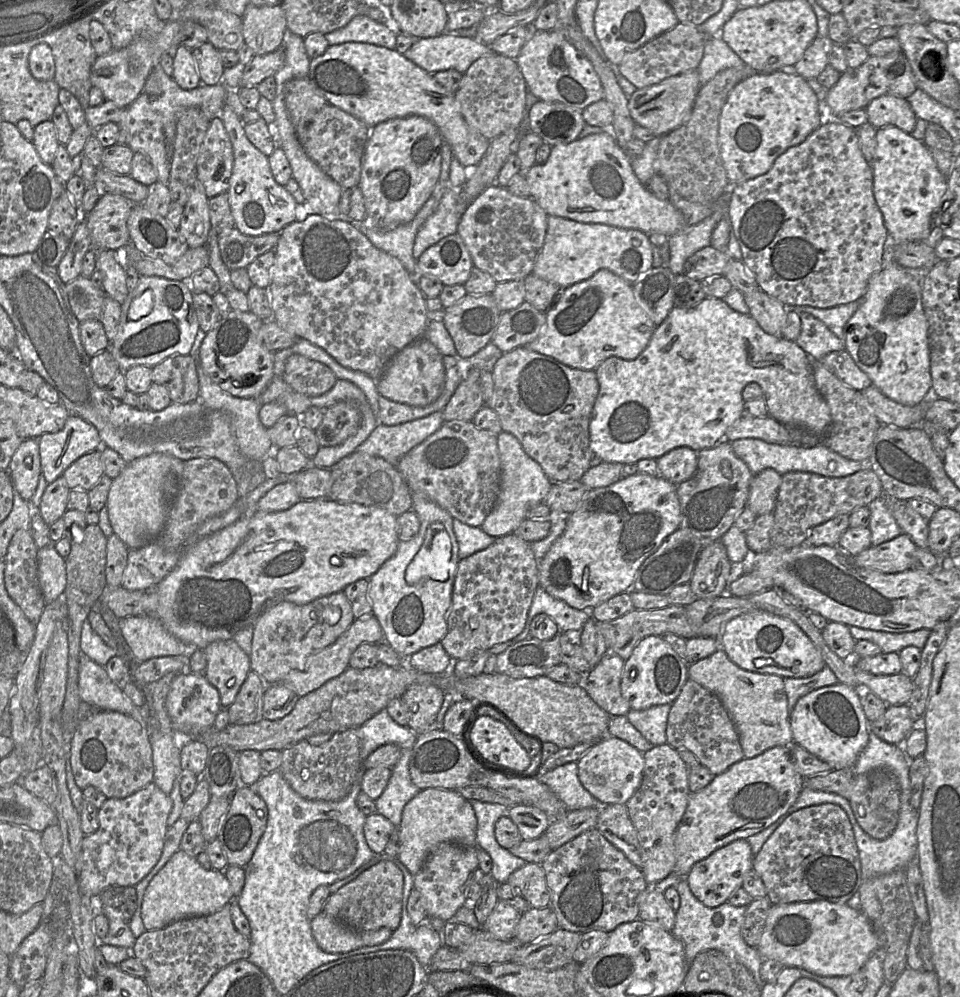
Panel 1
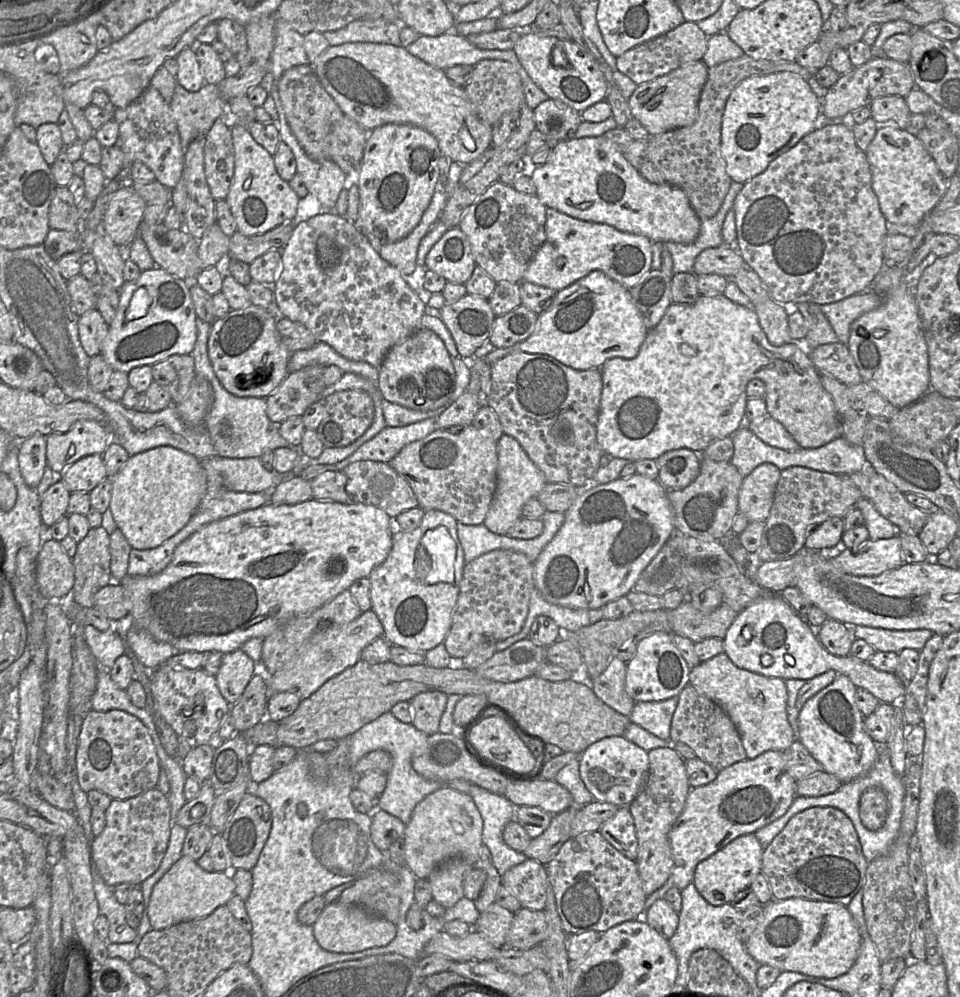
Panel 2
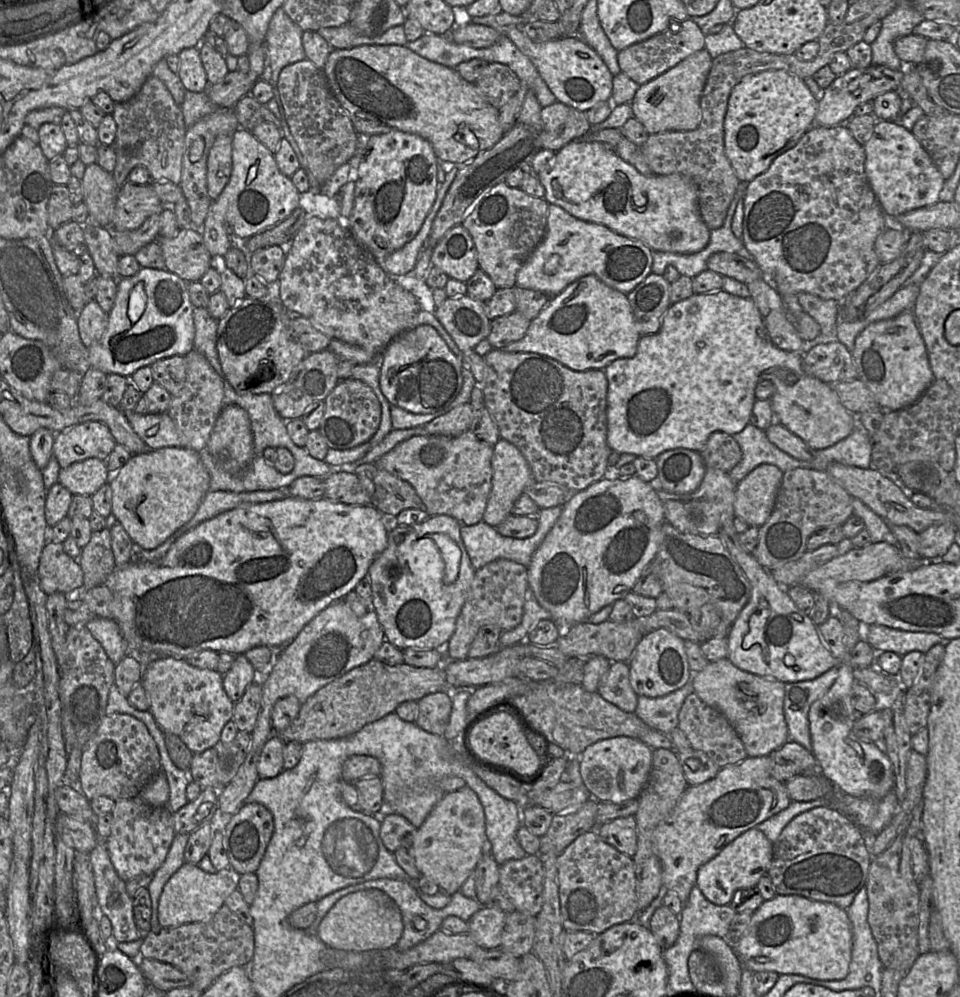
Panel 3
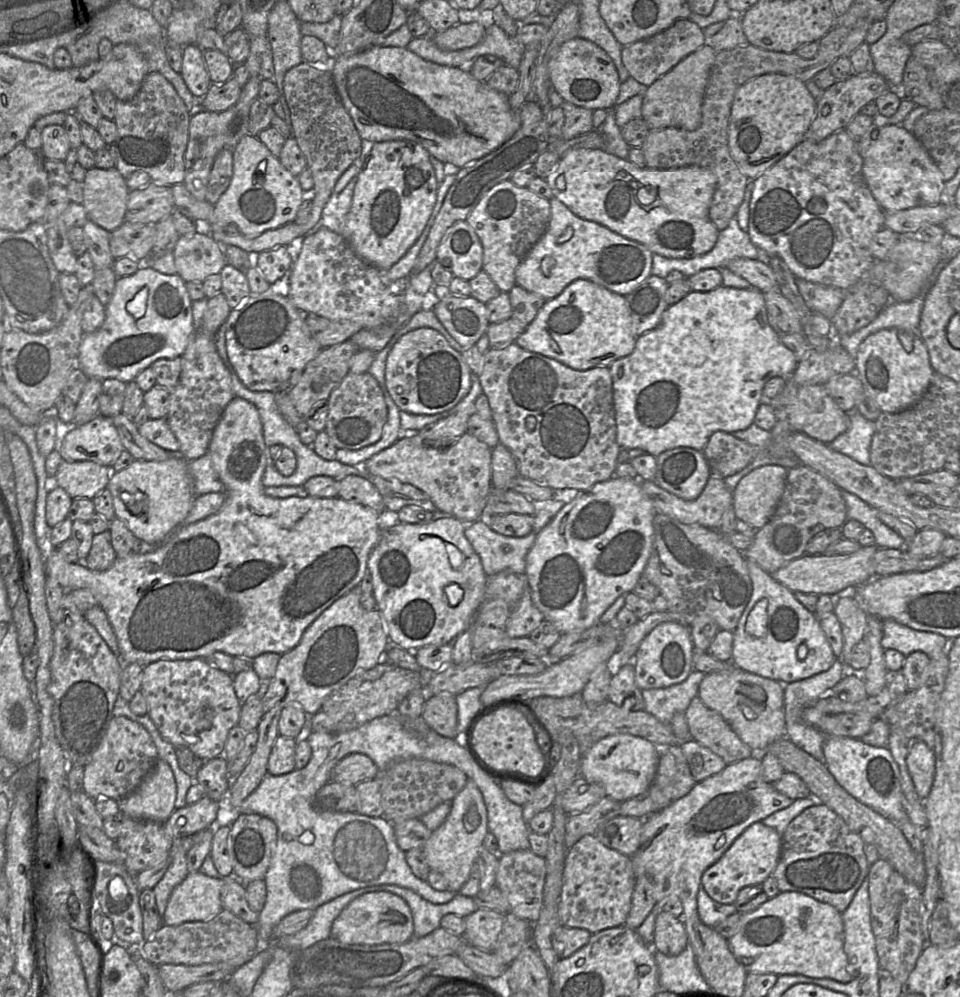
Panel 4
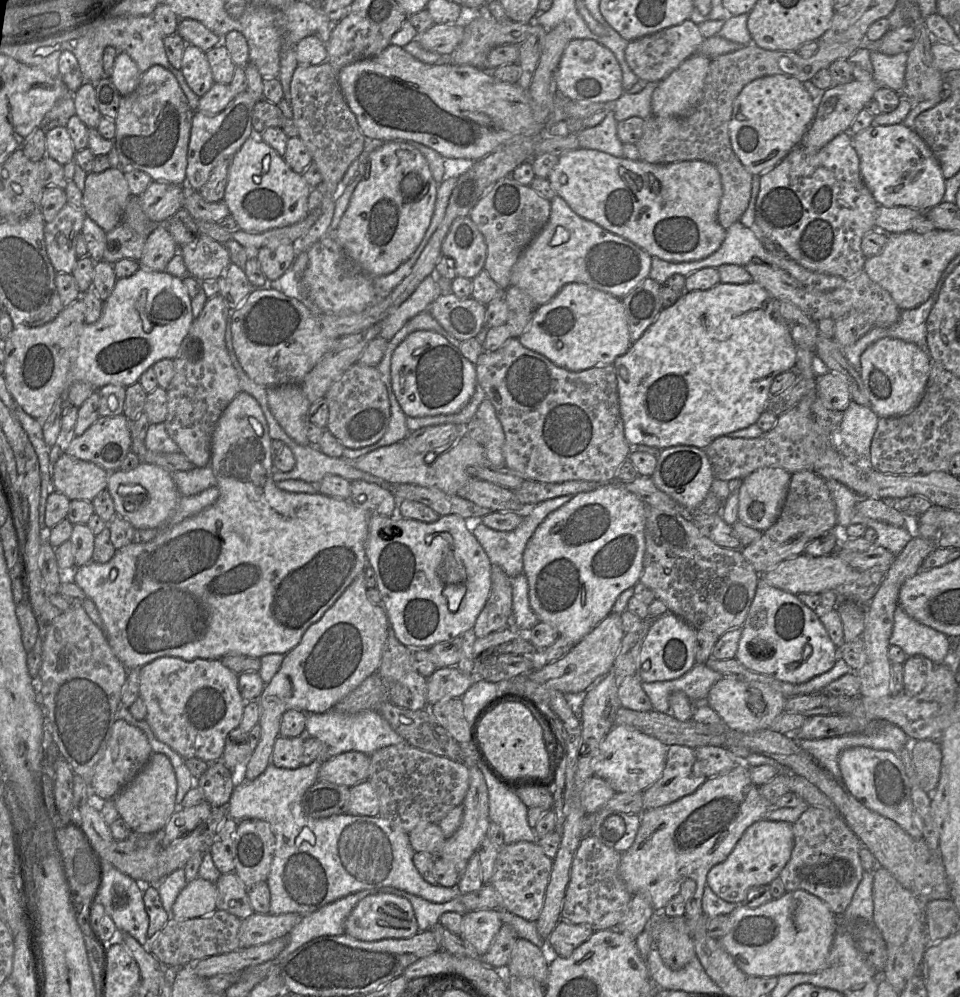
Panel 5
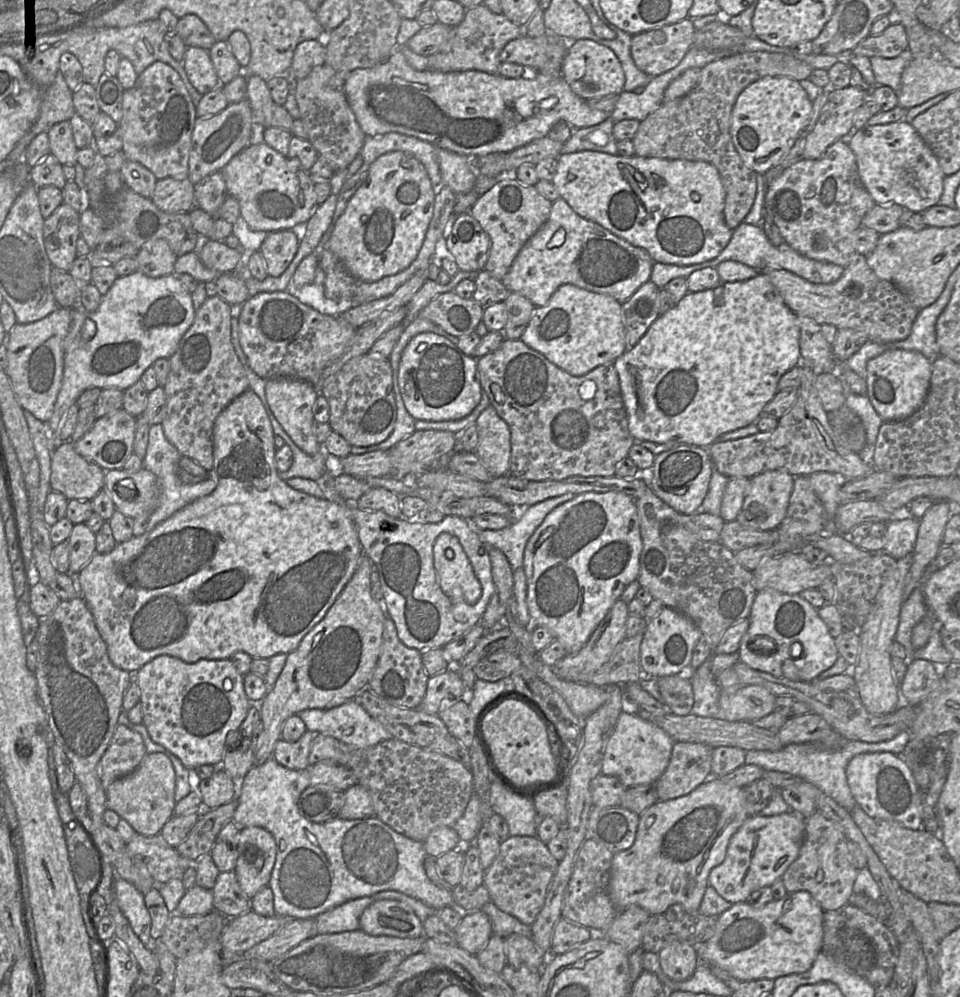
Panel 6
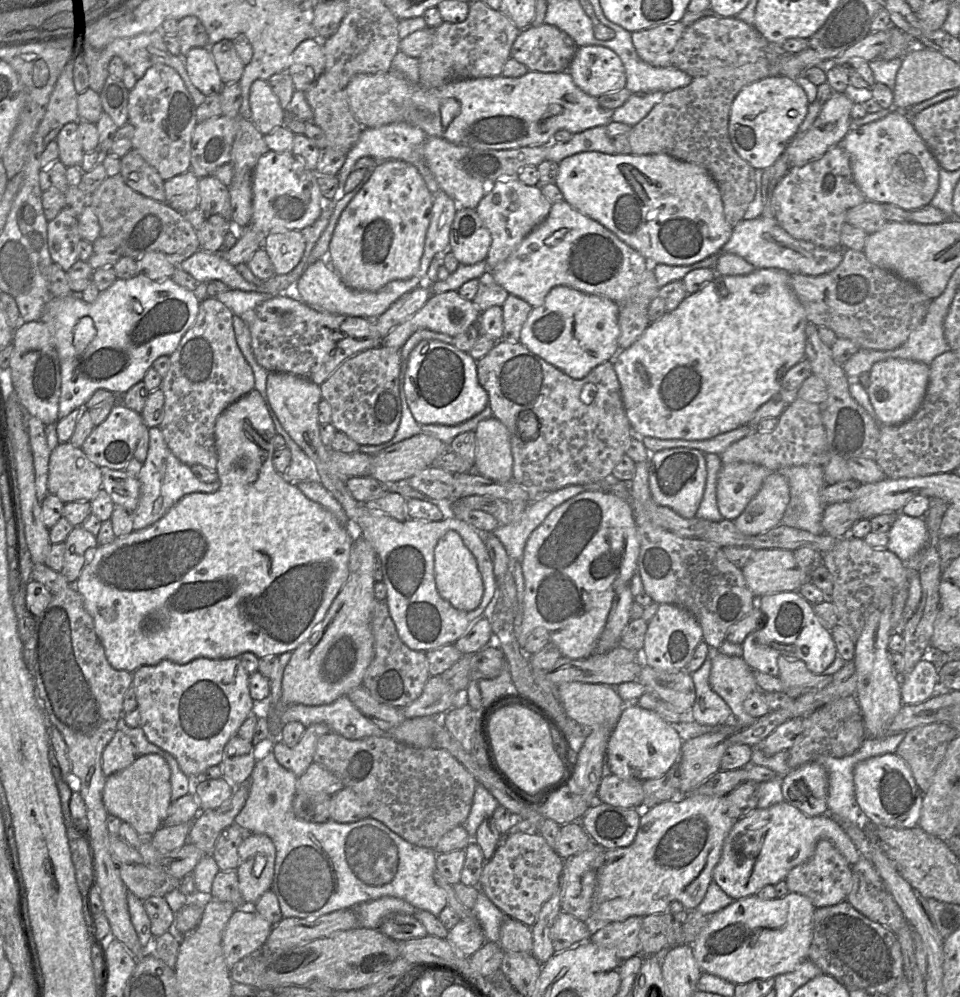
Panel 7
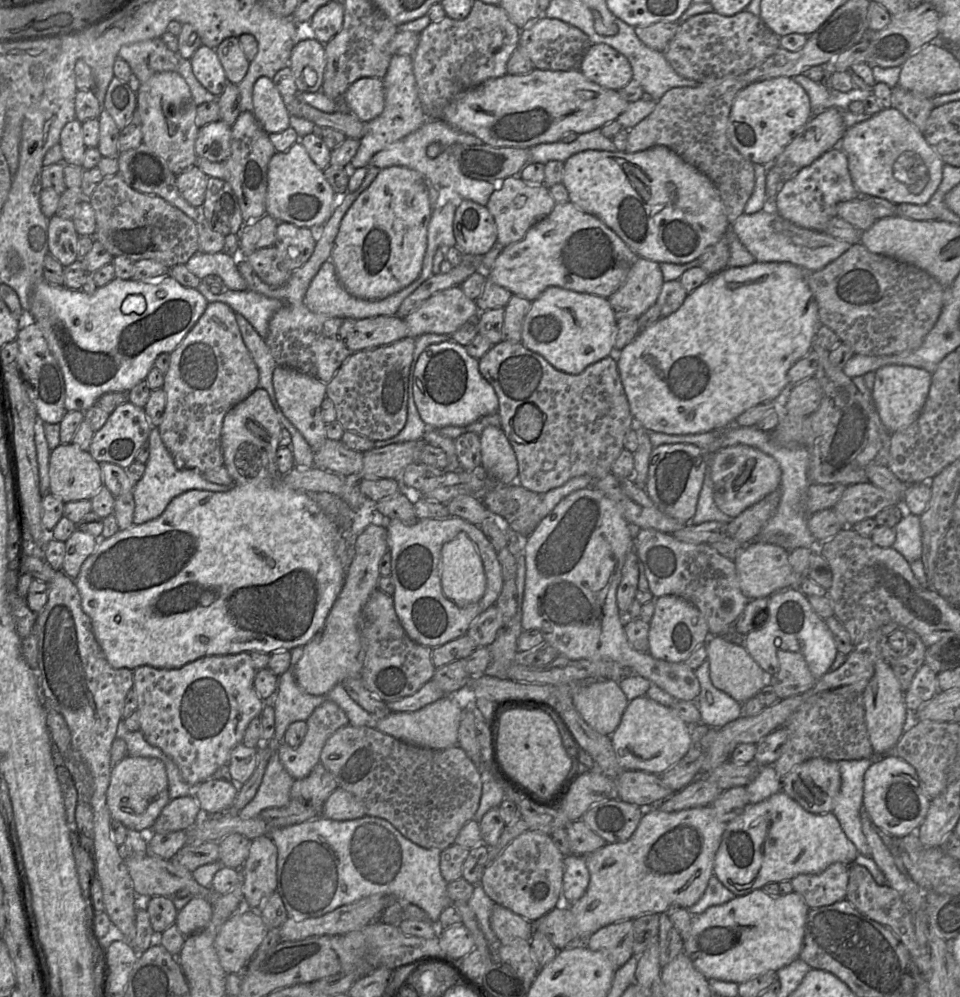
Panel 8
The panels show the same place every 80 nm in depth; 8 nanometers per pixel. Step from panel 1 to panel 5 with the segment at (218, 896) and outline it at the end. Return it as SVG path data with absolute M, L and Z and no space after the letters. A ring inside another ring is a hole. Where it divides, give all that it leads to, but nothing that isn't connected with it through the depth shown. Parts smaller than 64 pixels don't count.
M196 877L178 894L172 907L171 917L191 919L209 915L217 909L216 901L216 884Z

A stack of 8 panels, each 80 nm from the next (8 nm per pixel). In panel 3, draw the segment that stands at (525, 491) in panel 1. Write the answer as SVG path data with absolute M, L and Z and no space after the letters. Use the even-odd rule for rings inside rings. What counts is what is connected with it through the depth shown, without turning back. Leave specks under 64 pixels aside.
M500 438L493 446L492 489L483 520L488 525L497 527L512 515L515 501L533 481L529 464L520 450Z

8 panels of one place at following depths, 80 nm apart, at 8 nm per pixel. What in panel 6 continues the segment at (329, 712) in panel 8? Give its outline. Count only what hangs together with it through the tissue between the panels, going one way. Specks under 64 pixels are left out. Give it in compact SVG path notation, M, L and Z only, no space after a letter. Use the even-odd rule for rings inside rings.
M306 731L295 742L279 739L273 751L273 758L282 766L291 770L303 770L310 767L308 757L312 741L318 732Z

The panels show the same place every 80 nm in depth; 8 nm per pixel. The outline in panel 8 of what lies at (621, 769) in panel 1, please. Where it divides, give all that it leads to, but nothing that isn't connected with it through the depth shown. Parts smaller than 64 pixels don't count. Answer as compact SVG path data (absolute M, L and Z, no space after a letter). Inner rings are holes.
M643 695L628 702L620 723L610 738L617 761L624 770L660 775L689 750L690 728L671 707Z

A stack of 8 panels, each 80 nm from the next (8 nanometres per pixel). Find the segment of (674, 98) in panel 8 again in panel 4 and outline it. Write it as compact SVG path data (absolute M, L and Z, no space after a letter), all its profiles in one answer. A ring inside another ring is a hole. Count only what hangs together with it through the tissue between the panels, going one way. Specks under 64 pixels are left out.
M861 18L851 26L833 26L818 41L818 51L812 59L801 58L795 52L773 52L753 45L716 52L702 102L700 126L693 131L674 127L650 129L641 146L646 167L671 169L696 165L712 171L717 177L717 186L709 208L709 217L719 231L727 228L731 219L737 215L750 181L731 157L728 145L729 120L736 90L745 82L768 73L793 76L802 82L811 80L818 72L830 67L837 58L849 57L865 41L873 22L872 19Z

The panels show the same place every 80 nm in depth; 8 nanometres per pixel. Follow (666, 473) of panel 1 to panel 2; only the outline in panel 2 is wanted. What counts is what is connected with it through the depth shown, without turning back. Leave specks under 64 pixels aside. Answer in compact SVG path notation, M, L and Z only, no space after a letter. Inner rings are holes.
M687 448L676 449L662 454L658 464L658 481L669 490L681 490L698 476L702 457Z

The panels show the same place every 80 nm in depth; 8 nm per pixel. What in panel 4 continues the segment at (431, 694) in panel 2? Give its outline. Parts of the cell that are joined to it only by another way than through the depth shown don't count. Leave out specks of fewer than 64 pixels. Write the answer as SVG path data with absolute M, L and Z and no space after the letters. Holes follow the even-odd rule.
M428 695L421 716L436 733L443 737L457 737L458 706L455 695Z

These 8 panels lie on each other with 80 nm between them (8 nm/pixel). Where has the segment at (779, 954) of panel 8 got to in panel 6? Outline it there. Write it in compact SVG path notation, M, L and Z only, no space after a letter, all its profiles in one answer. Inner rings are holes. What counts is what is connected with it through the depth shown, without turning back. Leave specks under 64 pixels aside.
M807 891L787 893L763 907L734 903L717 917L714 935L697 946L699 960L726 970L737 980L773 979L803 973L813 965L823 943L824 910Z

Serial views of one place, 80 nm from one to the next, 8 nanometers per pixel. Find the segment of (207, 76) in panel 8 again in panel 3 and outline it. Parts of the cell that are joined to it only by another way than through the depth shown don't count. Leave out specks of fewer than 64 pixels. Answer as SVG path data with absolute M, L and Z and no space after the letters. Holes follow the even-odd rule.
M198 47L184 49L179 53L178 76L188 91L207 92L210 84L203 67Z

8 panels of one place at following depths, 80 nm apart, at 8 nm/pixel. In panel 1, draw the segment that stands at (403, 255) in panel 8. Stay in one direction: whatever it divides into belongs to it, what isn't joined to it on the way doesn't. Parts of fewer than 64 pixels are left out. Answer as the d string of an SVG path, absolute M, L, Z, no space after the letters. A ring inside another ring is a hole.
M422 116L390 119L372 127L365 149L359 183L367 212L363 223L379 229L394 229L412 221L432 195L439 180L441 146L442 136L438 127Z

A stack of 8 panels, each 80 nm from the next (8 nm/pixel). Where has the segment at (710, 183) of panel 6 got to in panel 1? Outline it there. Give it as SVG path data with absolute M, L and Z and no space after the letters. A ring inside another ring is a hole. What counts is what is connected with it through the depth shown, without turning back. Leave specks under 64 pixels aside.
M605 130L552 146L545 163L536 163L524 172L530 198L547 215L668 237L682 231L687 226L683 214L669 200L659 199L639 181L631 161L610 130Z

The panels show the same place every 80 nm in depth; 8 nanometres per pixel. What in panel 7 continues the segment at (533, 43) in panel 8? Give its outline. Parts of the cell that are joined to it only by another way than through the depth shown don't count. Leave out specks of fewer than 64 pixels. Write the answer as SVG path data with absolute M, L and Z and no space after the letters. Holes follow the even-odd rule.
M543 23L521 29L510 56L524 64L528 71L553 73L567 70L577 48L567 33Z

